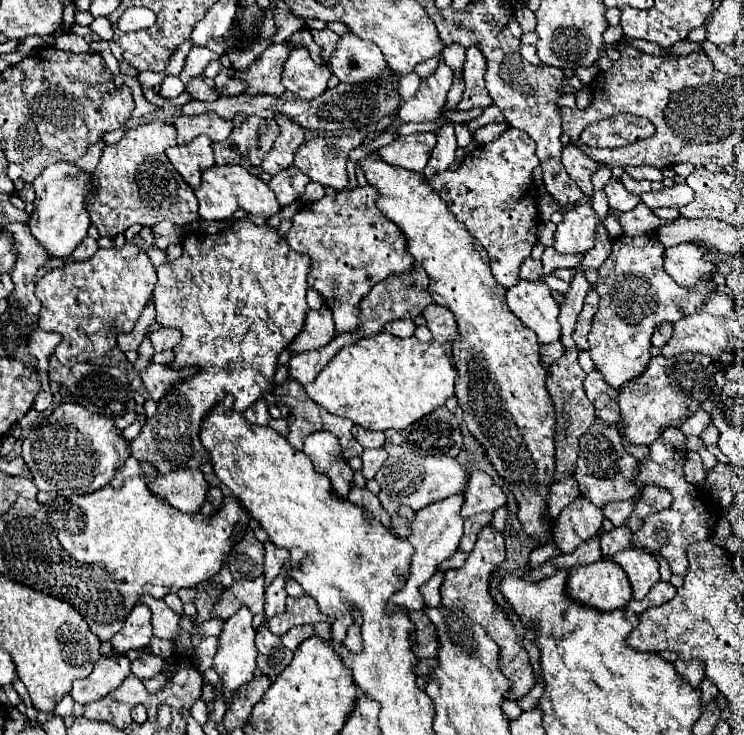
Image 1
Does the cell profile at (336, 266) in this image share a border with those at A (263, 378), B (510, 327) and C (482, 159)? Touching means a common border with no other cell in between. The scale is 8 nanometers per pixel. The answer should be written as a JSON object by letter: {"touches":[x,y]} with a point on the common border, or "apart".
{"A":{"touches":[301,253]},"B":{"touches":[391,221]},"C":"apart"}

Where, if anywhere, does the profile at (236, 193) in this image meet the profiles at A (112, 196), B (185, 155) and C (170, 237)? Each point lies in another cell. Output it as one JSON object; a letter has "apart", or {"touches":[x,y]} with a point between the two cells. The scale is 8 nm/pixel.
{"A":{"touches":[197,203]},"B":{"touches":[201,174]},"C":"apart"}

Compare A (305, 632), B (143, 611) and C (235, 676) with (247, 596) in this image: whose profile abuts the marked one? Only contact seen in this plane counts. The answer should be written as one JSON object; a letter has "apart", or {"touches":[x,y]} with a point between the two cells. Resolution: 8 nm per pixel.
{"A":"apart","B":"apart","C":{"touches":[238,609]}}

